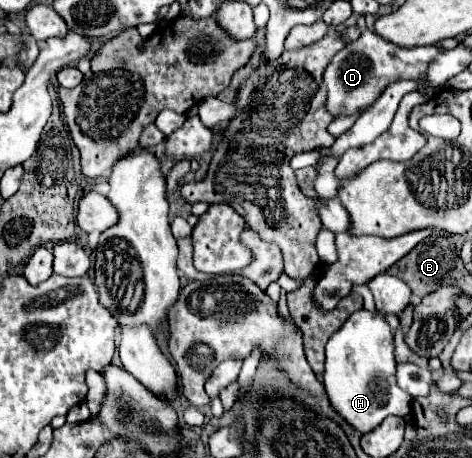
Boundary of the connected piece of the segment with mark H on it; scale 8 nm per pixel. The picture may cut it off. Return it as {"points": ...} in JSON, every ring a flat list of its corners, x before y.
{"points":[[360,309,330,337,326,345,324,387,332,407,360,433,370,433,388,415,406,417,412,397,396,385,394,331,380,311]]}

